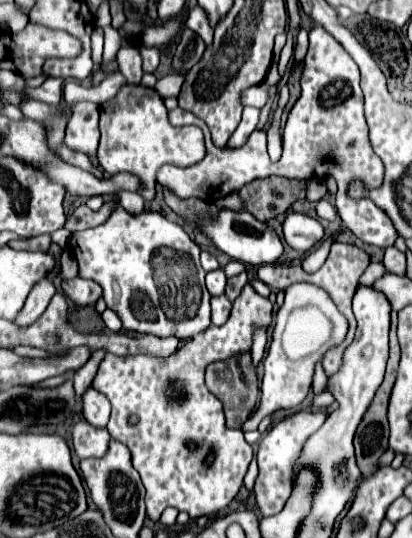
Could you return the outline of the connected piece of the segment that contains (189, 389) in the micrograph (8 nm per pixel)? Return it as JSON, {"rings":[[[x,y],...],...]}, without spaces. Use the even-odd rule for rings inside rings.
{"rings":[[[246,284],[234,300],[226,324],[212,324],[206,332],[184,342],[172,356],[106,354],[100,362],[92,386],[106,394],[112,404],[106,428],[114,440],[126,444],[132,452],[132,464],[146,488],[146,512],[152,522],[158,522],[168,506],[188,513],[191,519],[218,514],[240,492],[254,450],[242,432],[226,427],[220,400],[204,386],[204,370],[216,356],[246,350],[248,340],[252,340],[252,322],[272,322],[272,304]],[[130,416],[136,416],[138,422],[130,424]],[[210,448],[216,448],[216,462],[204,466]]]}

